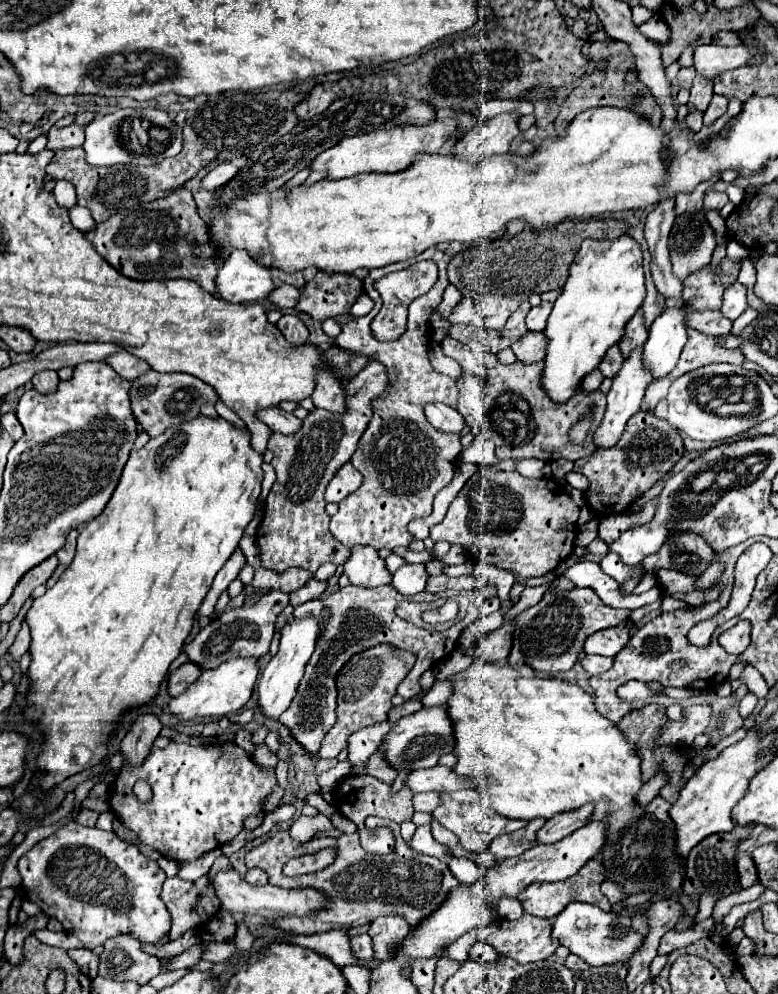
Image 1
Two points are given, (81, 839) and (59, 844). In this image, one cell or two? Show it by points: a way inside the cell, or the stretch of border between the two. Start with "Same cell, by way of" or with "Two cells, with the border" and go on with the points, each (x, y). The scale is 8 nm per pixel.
Same cell, by way of (70, 837)

